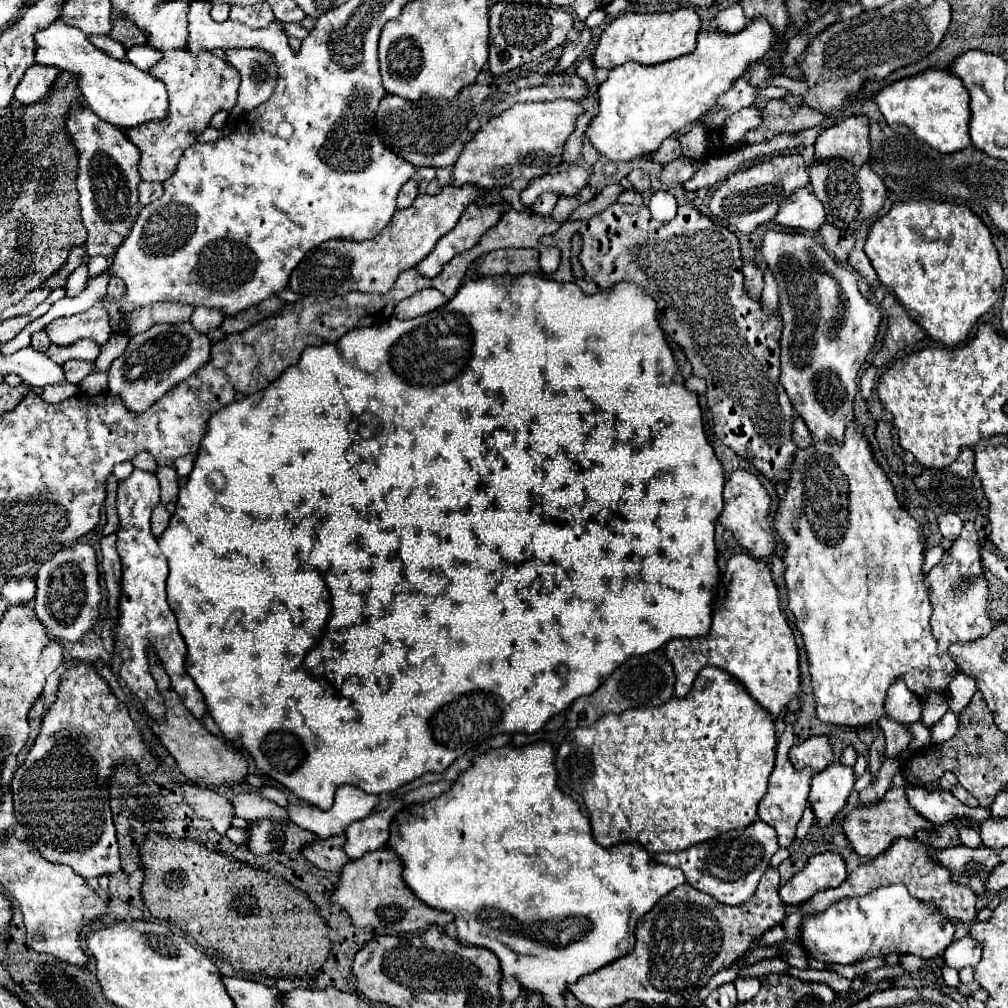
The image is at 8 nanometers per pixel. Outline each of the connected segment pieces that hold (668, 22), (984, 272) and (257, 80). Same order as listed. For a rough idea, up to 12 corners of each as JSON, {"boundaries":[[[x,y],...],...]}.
{"boundaries":[[[693,8],[625,12],[601,34],[597,68],[659,64],[697,48]],[[895,202],[869,228],[879,282],[963,342],[1003,268],[967,206]],[[229,48],[223,56],[241,74],[229,124],[205,128],[199,142],[233,132],[241,114],[275,92],[277,64],[257,48]]]}

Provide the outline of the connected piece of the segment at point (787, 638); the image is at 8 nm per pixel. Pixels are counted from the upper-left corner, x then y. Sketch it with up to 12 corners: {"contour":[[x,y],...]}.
{"contour":[[737,552],[703,638],[665,646],[683,698],[705,666],[775,718],[799,648],[767,562]]}

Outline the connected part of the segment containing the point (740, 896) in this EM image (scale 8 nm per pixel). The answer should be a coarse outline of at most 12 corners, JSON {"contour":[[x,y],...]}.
{"contour":[[755,820],[683,852],[657,854],[723,904],[747,902],[777,852]]}

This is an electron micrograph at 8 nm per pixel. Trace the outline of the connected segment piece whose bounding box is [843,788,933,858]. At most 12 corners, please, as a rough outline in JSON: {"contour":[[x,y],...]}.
{"contour":[[889,788],[843,820],[851,848],[865,858],[895,838],[933,824],[917,814],[905,788]]}

